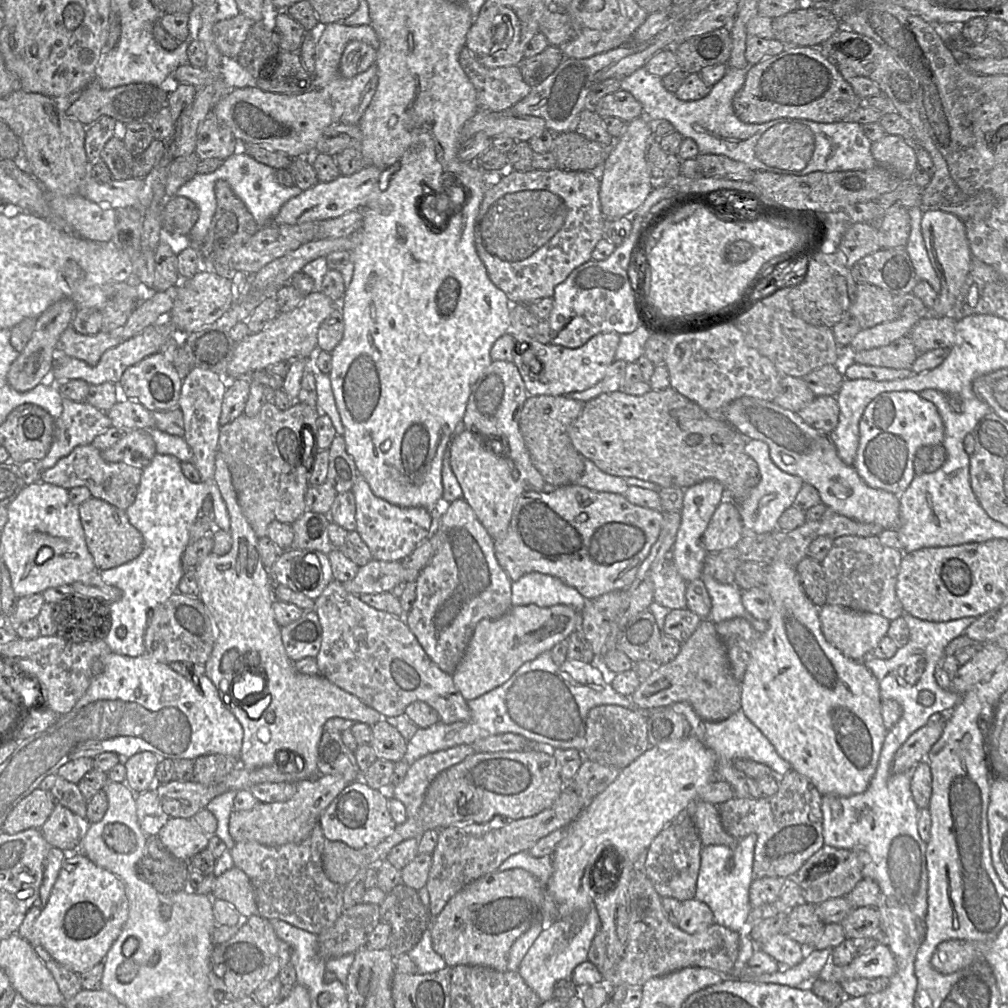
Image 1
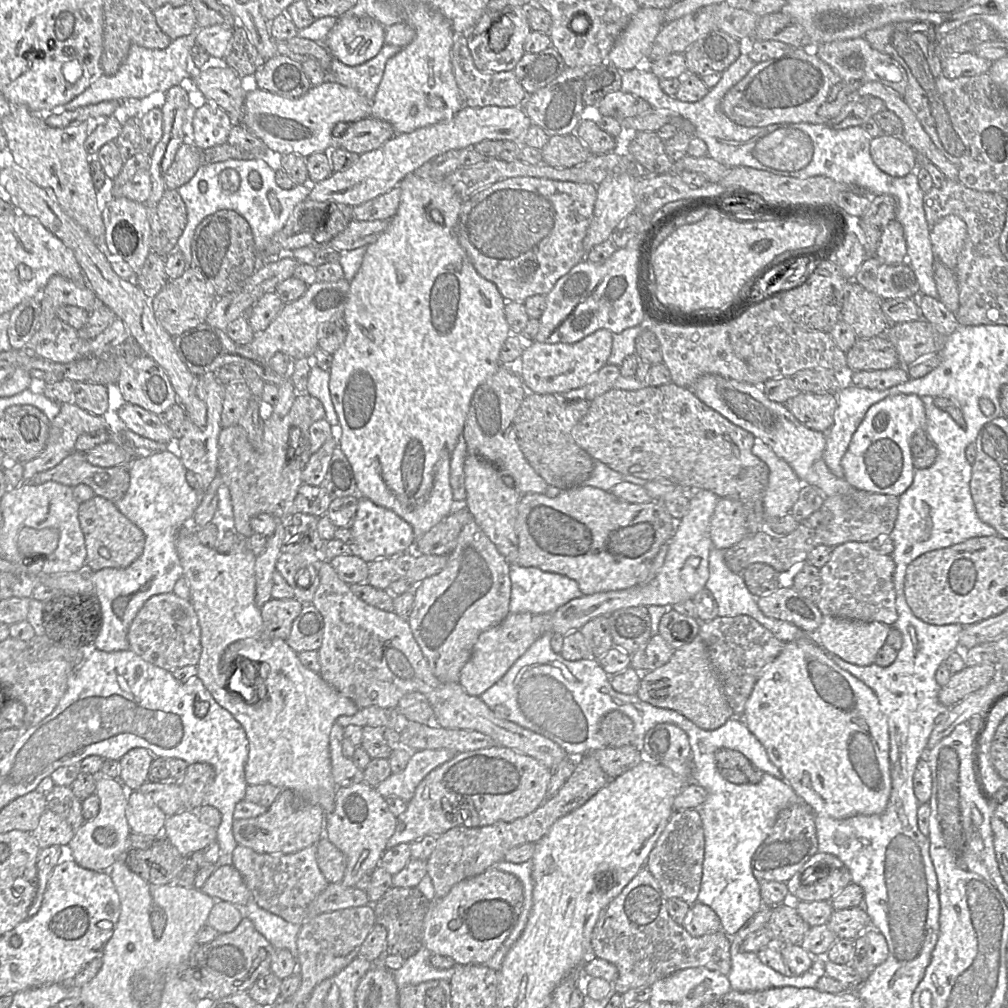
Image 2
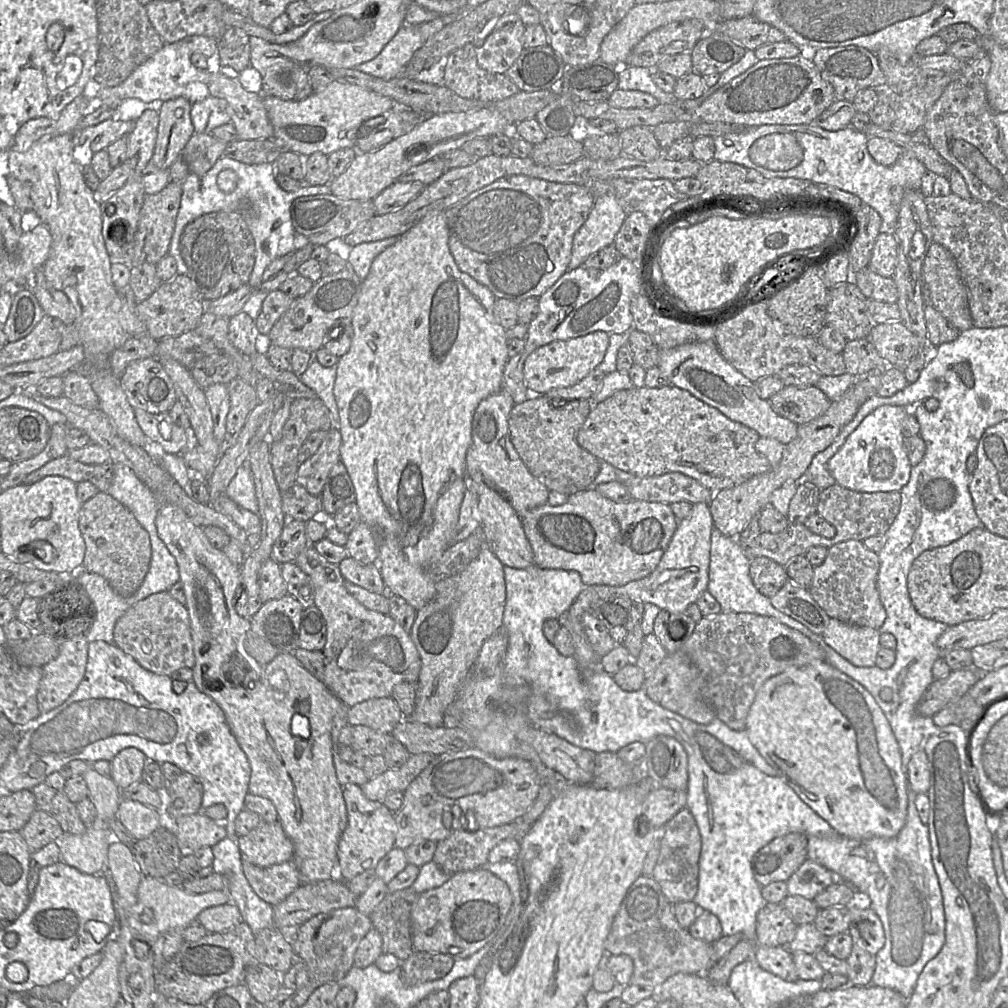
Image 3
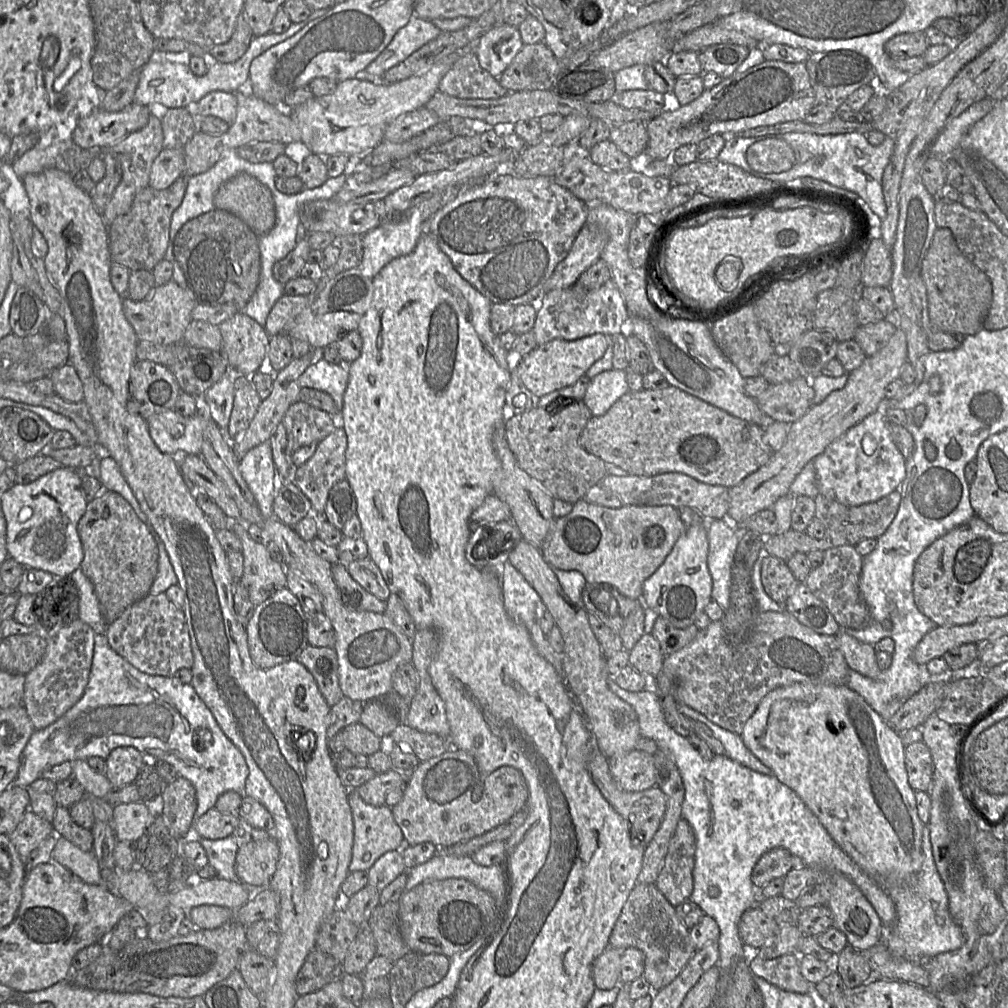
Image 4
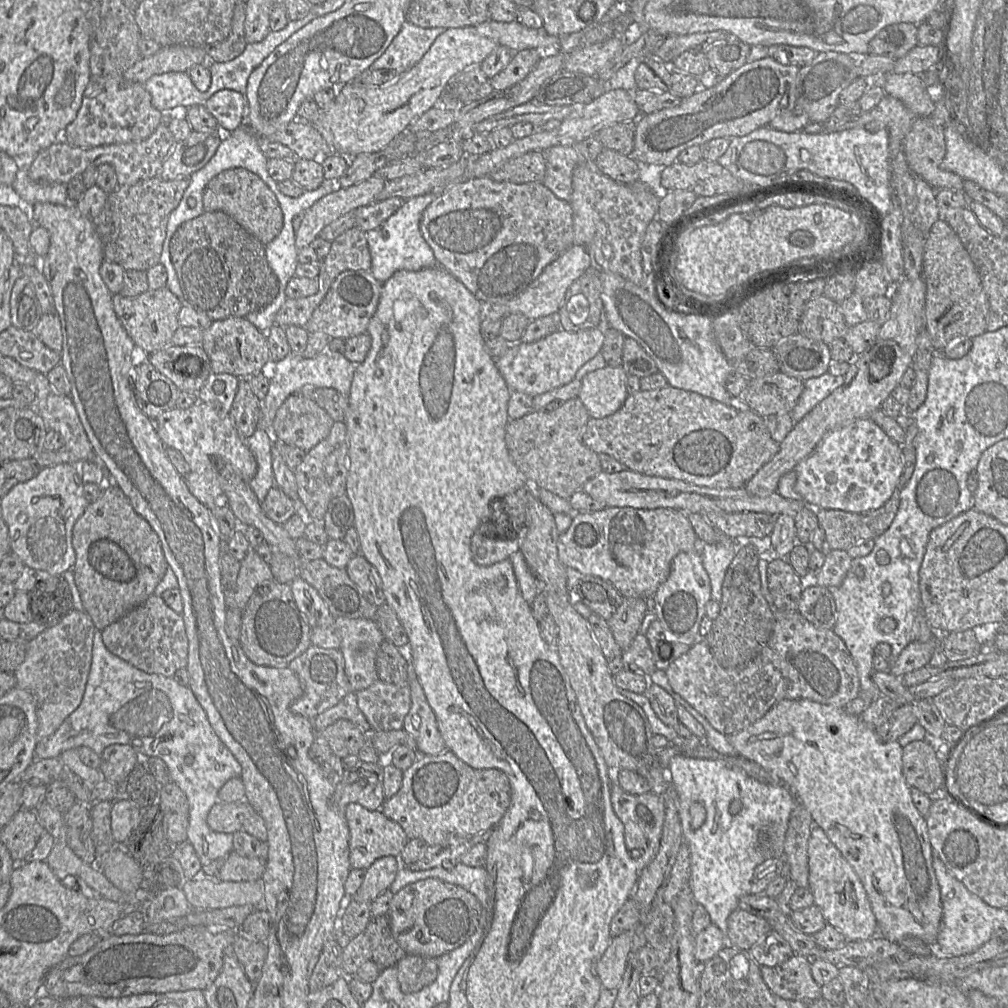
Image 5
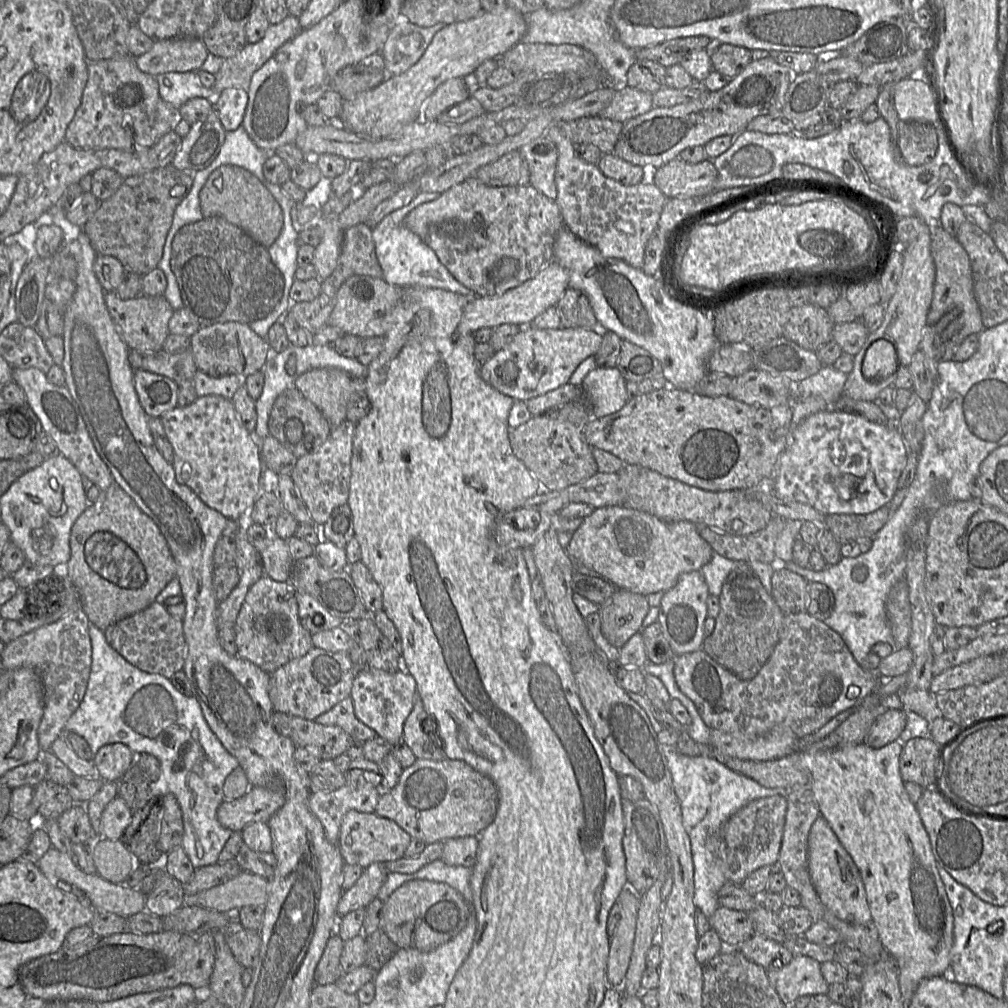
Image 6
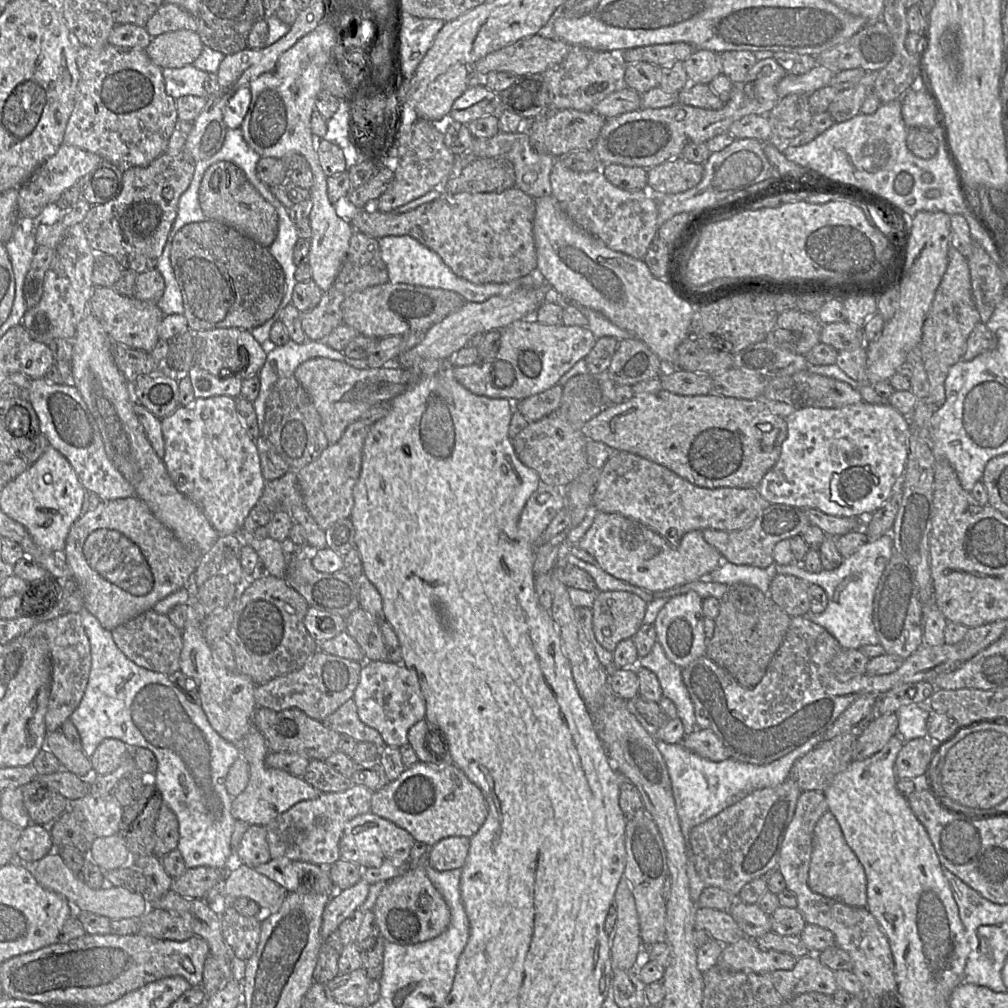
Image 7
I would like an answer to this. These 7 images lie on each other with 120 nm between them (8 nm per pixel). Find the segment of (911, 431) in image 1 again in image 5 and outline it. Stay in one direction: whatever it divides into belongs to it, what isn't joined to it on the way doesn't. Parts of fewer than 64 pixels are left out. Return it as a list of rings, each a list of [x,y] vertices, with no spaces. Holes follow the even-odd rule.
[[[862,418],[827,434],[814,451],[796,465],[794,471],[796,472],[795,490],[804,502],[814,509],[874,511],[882,507],[896,491],[903,472],[903,457],[899,444],[873,420]]]

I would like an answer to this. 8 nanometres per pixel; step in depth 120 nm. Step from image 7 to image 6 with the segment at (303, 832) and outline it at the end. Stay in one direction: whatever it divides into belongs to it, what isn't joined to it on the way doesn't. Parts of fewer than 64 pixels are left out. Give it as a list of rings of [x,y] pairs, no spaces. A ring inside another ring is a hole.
[[[346,783],[334,791],[312,791],[308,807],[322,824],[327,840],[338,845],[344,815],[350,810],[375,813],[381,793],[378,787]]]

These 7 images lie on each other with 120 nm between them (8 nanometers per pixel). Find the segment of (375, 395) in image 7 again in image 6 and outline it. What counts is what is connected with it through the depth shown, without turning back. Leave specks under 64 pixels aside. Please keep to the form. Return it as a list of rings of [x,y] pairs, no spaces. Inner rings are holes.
[[[336,368],[313,369],[299,376],[294,386],[306,399],[311,401],[327,419],[330,431],[346,420],[347,405],[354,395],[365,393],[365,381],[352,377]]]

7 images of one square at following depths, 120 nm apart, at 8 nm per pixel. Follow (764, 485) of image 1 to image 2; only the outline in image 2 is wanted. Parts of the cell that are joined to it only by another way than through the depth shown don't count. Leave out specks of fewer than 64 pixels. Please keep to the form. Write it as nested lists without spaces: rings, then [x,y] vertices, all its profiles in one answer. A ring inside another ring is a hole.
[[[755,437],[751,451],[769,468],[768,484],[763,499],[765,522],[767,519],[779,518],[790,513],[803,482],[790,465],[760,439]]]

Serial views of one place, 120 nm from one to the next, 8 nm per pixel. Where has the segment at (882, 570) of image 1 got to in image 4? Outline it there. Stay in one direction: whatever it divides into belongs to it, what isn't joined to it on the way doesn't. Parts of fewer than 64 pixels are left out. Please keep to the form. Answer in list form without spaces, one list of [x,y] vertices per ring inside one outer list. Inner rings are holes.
[[[850,545],[830,548],[824,553],[821,565],[810,571],[804,583],[827,606],[841,629],[864,629],[871,622],[871,614],[860,592],[863,557]]]

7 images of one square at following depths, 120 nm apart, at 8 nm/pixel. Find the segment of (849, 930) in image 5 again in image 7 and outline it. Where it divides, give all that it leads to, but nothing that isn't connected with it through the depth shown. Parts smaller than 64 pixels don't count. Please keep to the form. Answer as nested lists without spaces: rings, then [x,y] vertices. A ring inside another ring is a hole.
[[[829,810],[820,817],[814,827],[808,886],[814,893],[849,906],[867,907],[867,880],[864,868],[846,843],[839,823]]]

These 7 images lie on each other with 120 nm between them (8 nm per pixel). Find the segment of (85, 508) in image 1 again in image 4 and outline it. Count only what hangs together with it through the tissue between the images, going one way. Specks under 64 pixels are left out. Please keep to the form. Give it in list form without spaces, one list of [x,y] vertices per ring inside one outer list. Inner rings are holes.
[[[103,489],[88,502],[77,531],[84,558],[80,569],[90,580],[106,623],[111,624],[128,607],[147,596],[158,571],[158,547],[149,528],[119,493]]]

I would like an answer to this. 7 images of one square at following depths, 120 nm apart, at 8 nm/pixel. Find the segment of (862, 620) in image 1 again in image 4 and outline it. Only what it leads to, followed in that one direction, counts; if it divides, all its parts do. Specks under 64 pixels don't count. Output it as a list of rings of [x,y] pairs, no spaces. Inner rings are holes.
[[[840,630],[836,639],[850,670],[872,679],[879,676],[881,671],[876,663],[874,645],[858,641],[845,630]]]

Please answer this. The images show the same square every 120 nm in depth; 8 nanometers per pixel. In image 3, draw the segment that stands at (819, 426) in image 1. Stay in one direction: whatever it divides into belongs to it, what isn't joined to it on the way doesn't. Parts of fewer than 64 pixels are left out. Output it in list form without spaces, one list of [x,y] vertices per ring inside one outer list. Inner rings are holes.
[[[784,386],[769,399],[769,402],[778,415],[797,425],[806,424],[821,416],[832,403],[816,386]]]

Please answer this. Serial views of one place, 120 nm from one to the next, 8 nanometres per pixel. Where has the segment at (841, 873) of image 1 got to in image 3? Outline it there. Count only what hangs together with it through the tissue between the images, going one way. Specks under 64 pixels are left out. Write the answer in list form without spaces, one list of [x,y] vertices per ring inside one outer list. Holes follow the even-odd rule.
[[[806,859],[786,881],[790,896],[801,896],[813,900],[825,888],[833,884],[837,877],[821,864]]]

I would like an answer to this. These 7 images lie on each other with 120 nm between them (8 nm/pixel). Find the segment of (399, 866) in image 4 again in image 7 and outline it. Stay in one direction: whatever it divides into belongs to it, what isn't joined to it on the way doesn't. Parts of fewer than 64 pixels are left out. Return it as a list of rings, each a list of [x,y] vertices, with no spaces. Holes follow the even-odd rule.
[[[361,879],[355,885],[342,891],[336,891],[326,905],[321,926],[323,940],[337,932],[340,924],[351,916],[366,901],[370,885]]]

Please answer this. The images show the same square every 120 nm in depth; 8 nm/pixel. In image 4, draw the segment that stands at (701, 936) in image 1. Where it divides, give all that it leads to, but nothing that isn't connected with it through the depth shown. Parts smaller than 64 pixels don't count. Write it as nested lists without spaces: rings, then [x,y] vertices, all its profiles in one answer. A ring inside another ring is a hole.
[[[636,884],[613,928],[609,945],[617,949],[635,947],[644,953],[643,978],[657,992],[669,985],[696,952],[690,930],[678,918],[673,907],[655,884]]]

